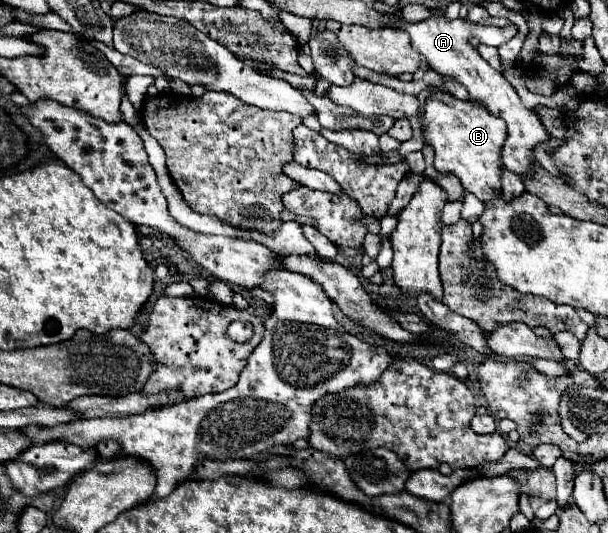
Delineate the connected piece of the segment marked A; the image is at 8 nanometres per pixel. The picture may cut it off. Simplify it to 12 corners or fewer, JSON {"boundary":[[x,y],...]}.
{"boundary":[[432,16],[400,22],[412,48],[508,124],[504,168],[532,178],[540,118],[468,44],[504,44],[513,24]]}

